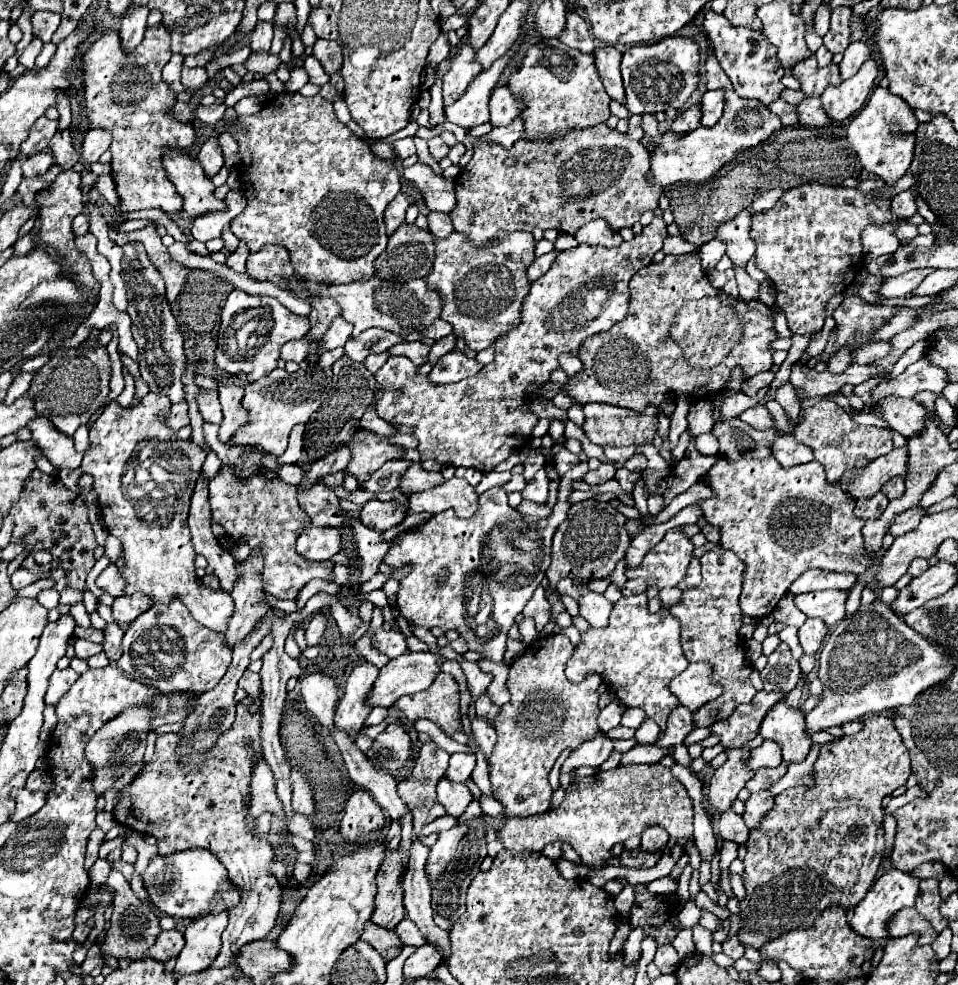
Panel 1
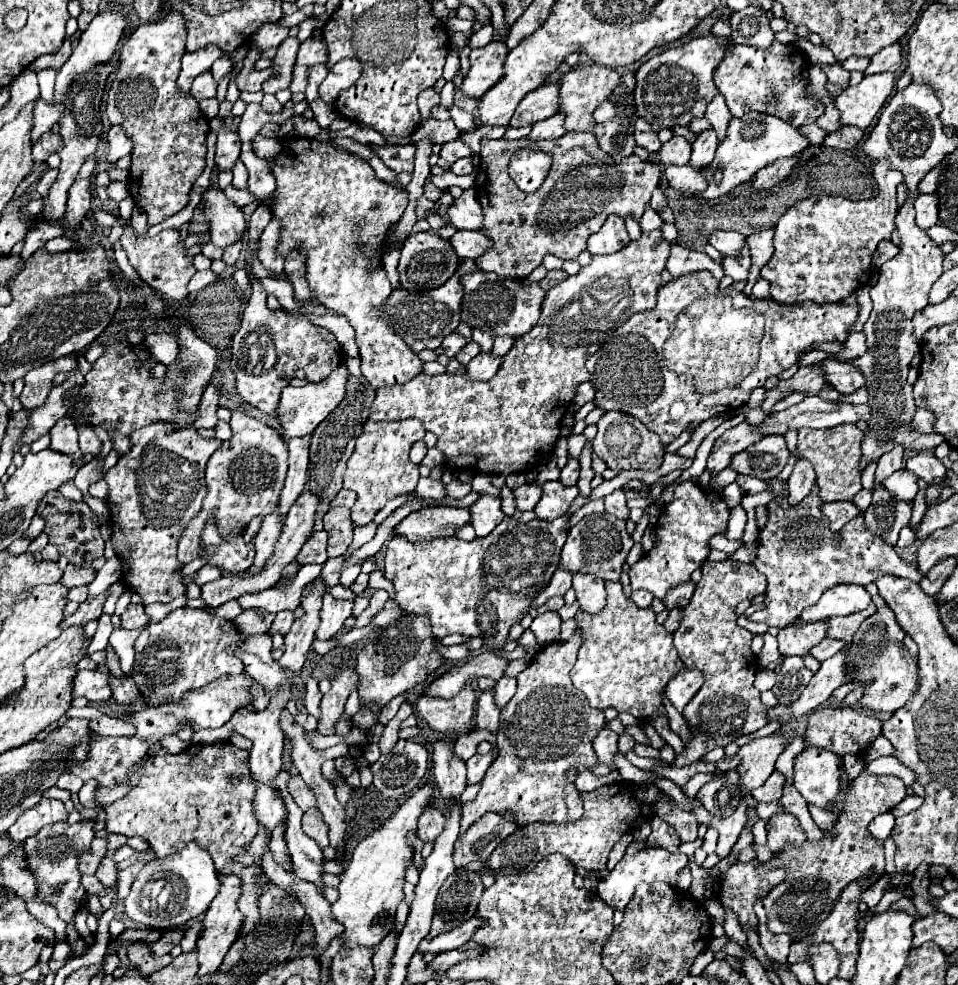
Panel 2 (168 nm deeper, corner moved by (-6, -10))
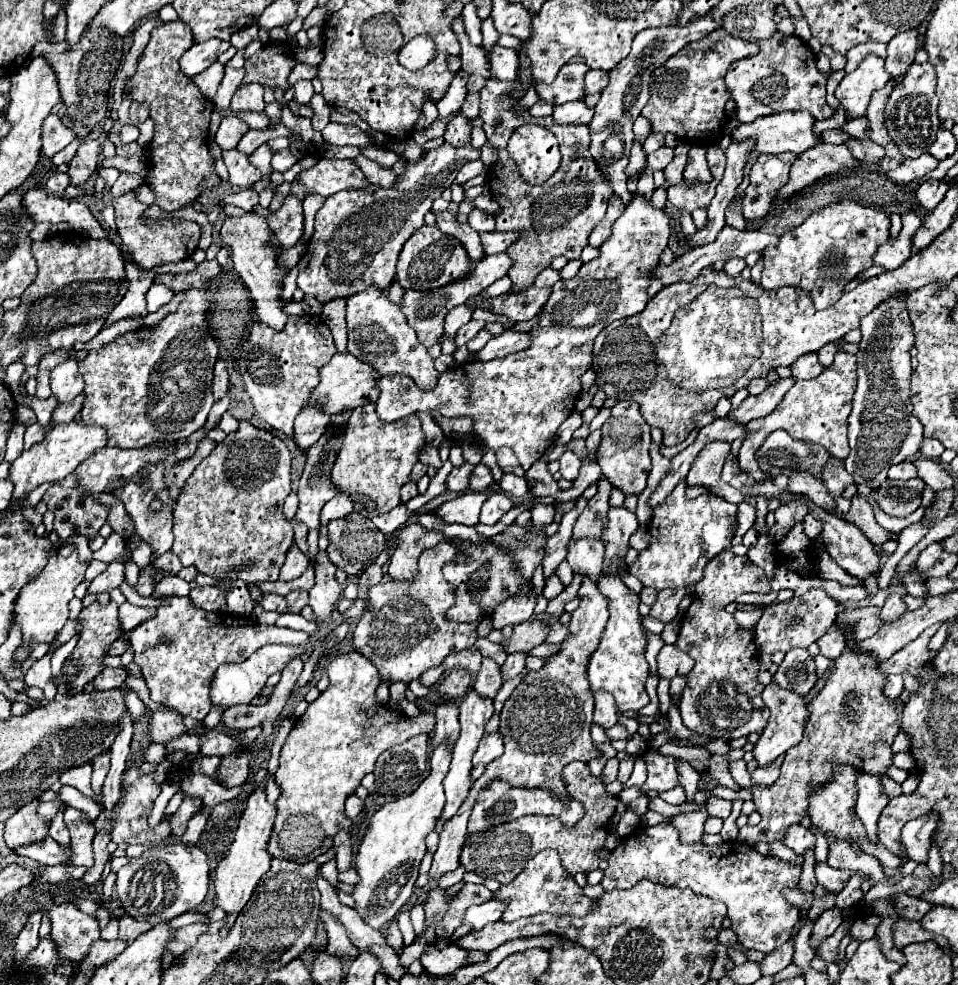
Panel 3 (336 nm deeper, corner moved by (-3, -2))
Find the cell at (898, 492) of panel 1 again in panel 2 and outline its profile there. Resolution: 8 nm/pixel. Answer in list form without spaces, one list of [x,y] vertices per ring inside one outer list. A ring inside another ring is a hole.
[[[897,470],[889,478],[883,480],[883,486],[897,498],[897,500],[907,500],[911,502],[917,494],[917,476],[909,470]]]

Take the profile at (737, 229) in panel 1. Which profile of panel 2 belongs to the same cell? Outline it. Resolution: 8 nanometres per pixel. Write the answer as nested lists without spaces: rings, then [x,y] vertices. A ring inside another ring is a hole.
[[[717,230],[709,236],[709,244],[719,250],[721,254],[735,254],[743,244],[745,244],[745,236],[739,232],[727,232],[727,230]]]

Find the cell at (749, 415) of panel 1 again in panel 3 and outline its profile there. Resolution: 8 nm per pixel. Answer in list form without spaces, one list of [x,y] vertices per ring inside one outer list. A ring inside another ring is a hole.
[[[722,440],[708,442],[698,454],[698,458],[692,462],[686,482],[688,486],[694,486],[694,484],[707,486],[717,496],[730,503],[738,504],[744,500],[743,494],[721,479],[722,466],[728,452],[730,452],[730,442],[722,442]]]

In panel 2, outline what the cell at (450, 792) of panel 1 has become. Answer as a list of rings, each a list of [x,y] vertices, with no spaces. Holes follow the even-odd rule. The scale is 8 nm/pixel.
[[[439,738],[433,744],[433,776],[443,800],[457,798],[465,786],[465,762],[453,754],[453,740]]]

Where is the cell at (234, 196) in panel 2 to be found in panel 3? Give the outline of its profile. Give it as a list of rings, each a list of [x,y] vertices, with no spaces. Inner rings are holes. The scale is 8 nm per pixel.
[[[238,150],[224,152],[224,164],[230,174],[230,180],[228,180],[230,186],[234,186],[238,190],[248,190],[262,178],[260,170],[250,164],[248,156]]]

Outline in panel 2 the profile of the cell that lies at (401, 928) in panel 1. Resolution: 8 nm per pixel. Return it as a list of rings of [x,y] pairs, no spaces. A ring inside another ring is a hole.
[[[473,916],[471,920],[463,922],[461,926],[457,926],[457,928],[451,930],[451,932],[443,932],[443,934],[439,934],[439,936],[433,938],[433,940],[427,940],[427,938],[425,938],[425,940],[419,944],[419,952],[445,952],[445,950],[459,948],[459,946],[463,946],[463,944],[467,944],[467,942],[471,940],[471,936],[475,934],[475,930],[477,930],[481,924],[483,924],[483,920],[477,918],[477,916]]]

